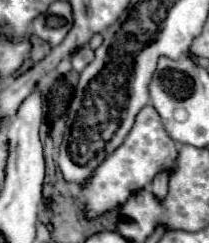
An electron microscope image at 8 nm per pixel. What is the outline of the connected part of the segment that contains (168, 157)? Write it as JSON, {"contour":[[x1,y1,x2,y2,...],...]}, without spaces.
{"contour":[[145,106,137,114,135,126,127,134,123,146,119,146,119,150,115,150,115,154,111,154,111,158,107,158,107,162,103,162,99,170,95,170,91,182,81,190,87,204,87,216,99,216,123,204,133,192,145,188,159,170,165,168,169,172,175,162,175,156,177,156,177,146,163,130,159,114,155,112,153,106]]}

